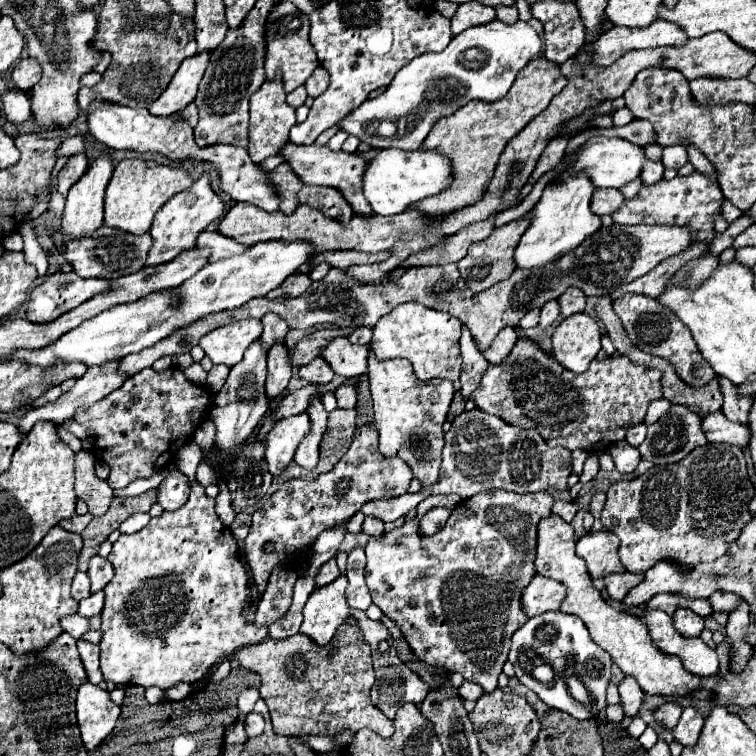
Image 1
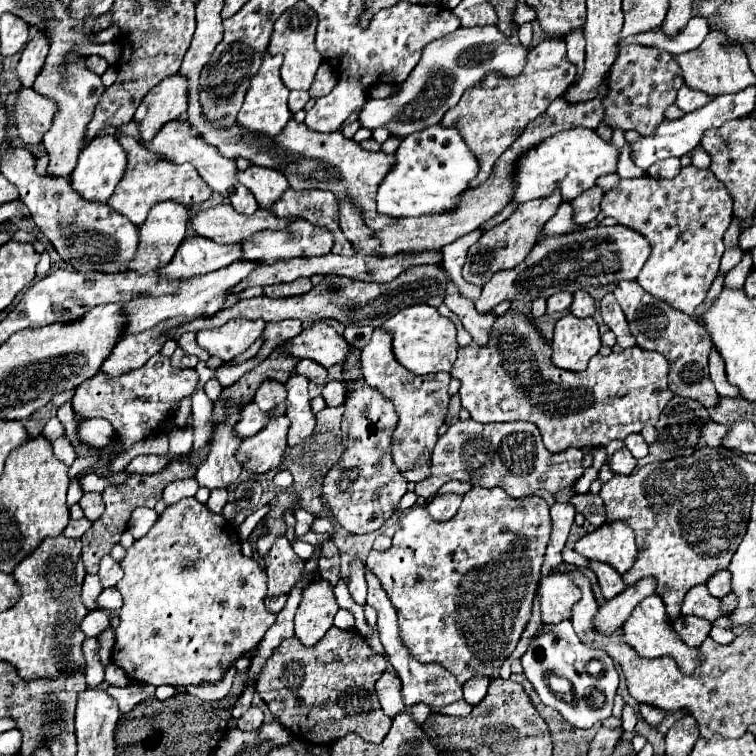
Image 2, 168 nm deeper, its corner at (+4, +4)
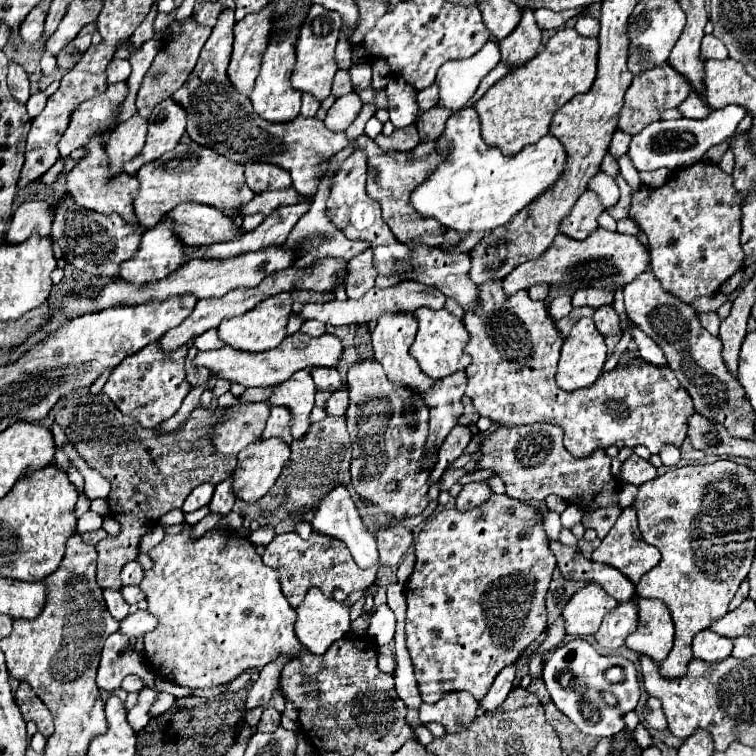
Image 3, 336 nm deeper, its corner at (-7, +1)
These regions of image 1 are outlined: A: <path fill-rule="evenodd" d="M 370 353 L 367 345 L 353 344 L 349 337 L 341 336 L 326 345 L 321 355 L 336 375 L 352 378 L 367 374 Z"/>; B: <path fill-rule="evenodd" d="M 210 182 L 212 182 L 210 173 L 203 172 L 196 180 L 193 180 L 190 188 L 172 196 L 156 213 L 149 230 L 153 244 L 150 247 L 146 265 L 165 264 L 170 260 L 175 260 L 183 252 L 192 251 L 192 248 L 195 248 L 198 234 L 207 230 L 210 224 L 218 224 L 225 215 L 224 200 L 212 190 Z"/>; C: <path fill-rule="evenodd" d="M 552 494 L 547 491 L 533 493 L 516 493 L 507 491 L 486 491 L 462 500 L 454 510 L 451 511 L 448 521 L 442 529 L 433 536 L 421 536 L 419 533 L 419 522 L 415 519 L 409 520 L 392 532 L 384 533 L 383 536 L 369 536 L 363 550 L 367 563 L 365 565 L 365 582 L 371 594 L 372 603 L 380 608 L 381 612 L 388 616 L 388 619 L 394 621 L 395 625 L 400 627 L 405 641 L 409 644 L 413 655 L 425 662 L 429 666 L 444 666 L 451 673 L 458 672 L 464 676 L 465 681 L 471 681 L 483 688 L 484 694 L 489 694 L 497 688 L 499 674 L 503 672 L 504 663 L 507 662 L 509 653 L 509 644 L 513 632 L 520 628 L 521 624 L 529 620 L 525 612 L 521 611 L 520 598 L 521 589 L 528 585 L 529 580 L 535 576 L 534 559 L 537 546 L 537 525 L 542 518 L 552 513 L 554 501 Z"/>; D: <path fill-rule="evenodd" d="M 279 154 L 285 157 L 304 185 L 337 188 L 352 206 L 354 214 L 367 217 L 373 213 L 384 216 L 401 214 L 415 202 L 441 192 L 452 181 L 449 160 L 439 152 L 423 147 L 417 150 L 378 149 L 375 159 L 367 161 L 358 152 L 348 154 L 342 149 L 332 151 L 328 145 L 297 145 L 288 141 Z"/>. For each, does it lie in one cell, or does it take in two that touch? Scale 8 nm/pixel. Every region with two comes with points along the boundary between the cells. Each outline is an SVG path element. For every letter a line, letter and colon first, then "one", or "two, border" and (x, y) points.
A: one
B: one
C: one
D: two, border (367, 161), (362, 173), (361, 188), (363, 197), (373, 212)

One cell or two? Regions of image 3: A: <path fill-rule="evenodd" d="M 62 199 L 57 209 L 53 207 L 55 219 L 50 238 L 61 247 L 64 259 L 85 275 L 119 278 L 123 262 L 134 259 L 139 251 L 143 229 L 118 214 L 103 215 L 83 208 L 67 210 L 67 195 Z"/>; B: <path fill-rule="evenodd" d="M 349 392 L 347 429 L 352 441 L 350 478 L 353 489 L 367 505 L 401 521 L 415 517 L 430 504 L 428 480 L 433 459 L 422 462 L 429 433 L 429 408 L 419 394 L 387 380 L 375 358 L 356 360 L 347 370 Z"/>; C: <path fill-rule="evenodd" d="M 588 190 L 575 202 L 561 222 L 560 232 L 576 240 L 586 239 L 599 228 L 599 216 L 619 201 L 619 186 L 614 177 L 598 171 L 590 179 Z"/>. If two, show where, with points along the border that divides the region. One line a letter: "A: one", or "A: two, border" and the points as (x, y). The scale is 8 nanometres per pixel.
A: one
B: one
C: two, border (588, 190), (590, 189), (598, 197), (599, 202), (605, 209)

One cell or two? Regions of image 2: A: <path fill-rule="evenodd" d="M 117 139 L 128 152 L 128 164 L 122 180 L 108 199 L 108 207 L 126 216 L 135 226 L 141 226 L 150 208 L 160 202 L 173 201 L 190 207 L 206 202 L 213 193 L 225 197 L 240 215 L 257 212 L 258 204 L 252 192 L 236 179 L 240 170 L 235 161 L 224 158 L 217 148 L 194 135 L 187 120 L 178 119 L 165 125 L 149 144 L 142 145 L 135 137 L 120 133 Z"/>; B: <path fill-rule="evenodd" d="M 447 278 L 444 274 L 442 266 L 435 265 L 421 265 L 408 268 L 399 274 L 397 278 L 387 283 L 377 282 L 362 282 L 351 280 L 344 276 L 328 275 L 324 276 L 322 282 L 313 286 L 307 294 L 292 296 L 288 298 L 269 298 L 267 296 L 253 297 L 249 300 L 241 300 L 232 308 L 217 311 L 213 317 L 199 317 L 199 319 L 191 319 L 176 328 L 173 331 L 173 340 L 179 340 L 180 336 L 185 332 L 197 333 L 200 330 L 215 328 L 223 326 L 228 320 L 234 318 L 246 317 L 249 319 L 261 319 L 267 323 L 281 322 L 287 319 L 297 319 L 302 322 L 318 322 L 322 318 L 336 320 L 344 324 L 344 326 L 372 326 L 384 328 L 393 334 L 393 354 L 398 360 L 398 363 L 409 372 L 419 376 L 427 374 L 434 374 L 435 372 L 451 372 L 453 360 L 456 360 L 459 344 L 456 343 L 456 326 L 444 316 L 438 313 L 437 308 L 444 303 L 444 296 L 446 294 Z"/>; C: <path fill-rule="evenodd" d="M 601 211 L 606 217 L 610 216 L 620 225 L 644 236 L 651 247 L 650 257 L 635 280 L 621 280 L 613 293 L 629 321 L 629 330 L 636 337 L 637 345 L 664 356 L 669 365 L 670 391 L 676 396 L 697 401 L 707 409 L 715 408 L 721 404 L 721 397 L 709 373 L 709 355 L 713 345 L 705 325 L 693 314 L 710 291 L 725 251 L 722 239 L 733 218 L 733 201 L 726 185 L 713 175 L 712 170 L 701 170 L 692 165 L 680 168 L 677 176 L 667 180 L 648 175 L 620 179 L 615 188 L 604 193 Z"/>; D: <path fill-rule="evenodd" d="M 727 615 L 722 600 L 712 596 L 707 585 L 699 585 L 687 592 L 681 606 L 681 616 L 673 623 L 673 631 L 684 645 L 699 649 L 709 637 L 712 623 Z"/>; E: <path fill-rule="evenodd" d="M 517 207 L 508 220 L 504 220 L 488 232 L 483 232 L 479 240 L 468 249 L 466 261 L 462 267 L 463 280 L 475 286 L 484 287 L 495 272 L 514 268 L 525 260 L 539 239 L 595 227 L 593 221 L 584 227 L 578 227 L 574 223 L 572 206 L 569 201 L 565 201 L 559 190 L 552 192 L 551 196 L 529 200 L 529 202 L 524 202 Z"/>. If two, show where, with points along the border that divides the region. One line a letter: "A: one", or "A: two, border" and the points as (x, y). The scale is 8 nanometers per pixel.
A: two, border (142, 146), (176, 163), (191, 163), (213, 192)
B: two, border (436, 308), (424, 303), (413, 303), (387, 317), (380, 326)
C: two, border (635, 280), (652, 295), (666, 301), (676, 309), (692, 315)
D: two, border (681, 615), (695, 615), (711, 623)
E: two, border (564, 200), (543, 225), (539, 238)

